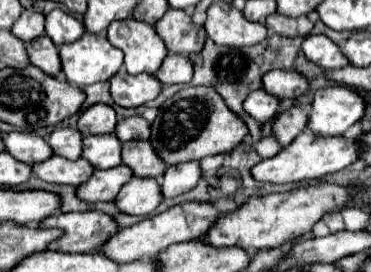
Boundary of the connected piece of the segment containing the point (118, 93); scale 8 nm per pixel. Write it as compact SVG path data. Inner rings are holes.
M124 68L110 78L110 92L118 106L136 108L154 100L162 90L154 74L128 74Z

